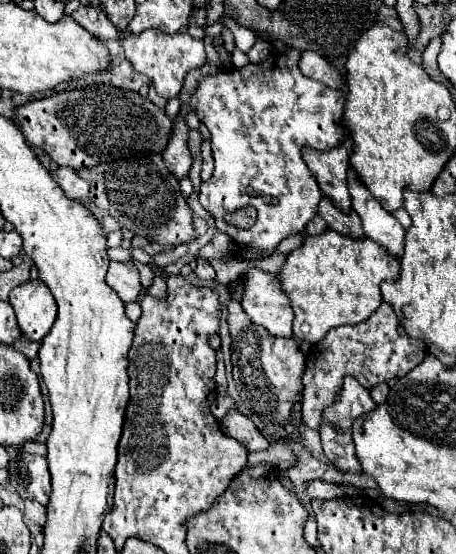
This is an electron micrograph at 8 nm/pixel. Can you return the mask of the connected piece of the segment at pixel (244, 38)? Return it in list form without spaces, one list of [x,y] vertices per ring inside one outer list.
[[[222,16],[222,18],[220,18],[220,24],[232,32],[232,36],[234,36],[234,44],[236,44],[236,48],[238,48],[240,52],[248,52],[248,50],[254,46],[256,36],[254,36],[254,32],[248,30],[246,26],[236,24],[230,16]]]

